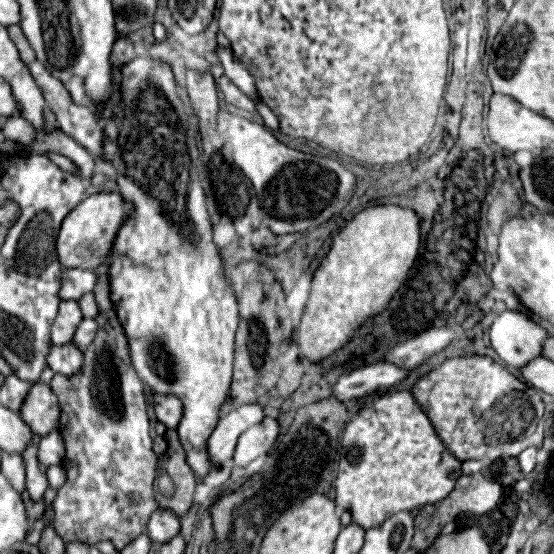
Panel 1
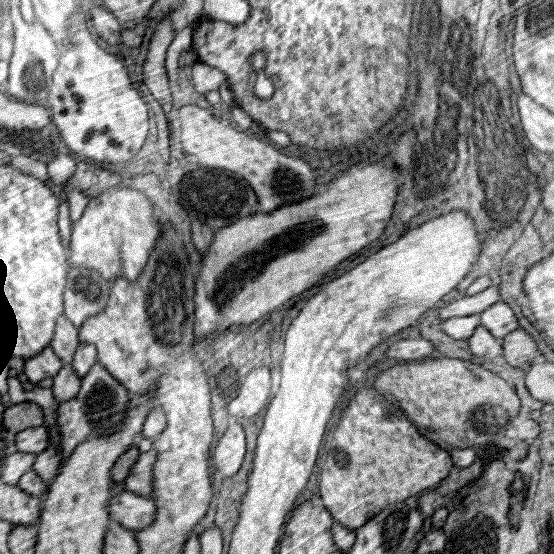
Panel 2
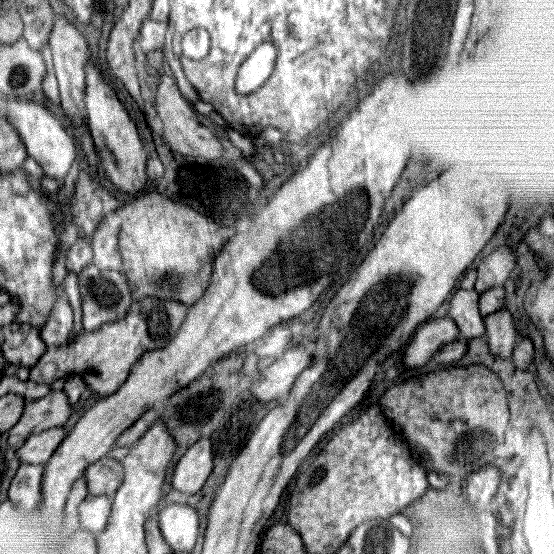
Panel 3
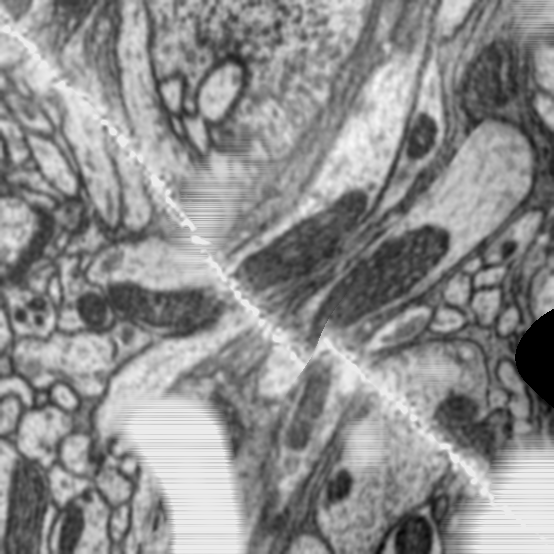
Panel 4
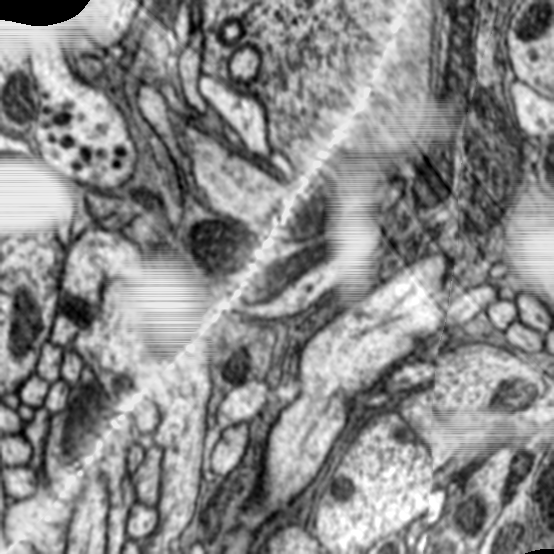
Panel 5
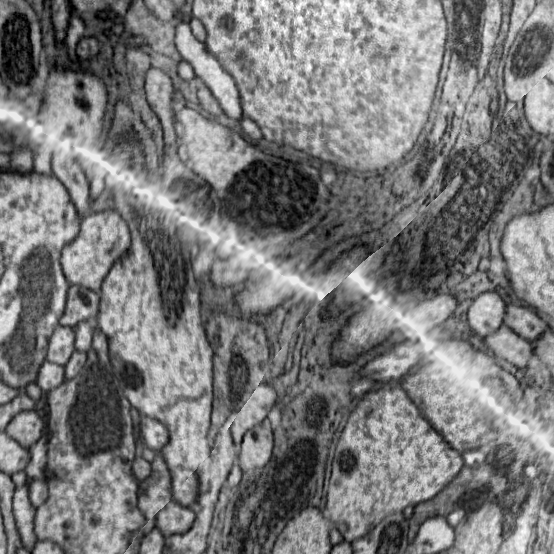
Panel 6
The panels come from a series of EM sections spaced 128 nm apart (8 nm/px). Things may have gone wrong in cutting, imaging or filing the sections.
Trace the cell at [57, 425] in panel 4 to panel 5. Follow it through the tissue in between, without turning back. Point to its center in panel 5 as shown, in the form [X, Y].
[57, 399]

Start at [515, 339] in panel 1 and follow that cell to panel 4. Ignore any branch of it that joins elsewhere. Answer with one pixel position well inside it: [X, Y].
[401, 330]

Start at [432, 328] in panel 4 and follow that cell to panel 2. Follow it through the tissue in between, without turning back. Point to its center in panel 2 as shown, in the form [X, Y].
[408, 350]

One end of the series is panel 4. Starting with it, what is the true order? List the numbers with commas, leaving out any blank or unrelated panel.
4, 3, 2, 5, 6, 1

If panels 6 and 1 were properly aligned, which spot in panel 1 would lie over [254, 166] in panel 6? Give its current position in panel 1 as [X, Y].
[281, 162]

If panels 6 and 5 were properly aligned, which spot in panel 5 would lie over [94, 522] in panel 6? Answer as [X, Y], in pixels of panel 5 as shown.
[104, 514]

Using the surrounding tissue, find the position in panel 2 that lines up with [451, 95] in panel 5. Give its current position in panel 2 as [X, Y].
[451, 72]

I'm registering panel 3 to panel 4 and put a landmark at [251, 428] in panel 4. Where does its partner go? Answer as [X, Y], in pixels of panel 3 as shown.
[262, 412]

